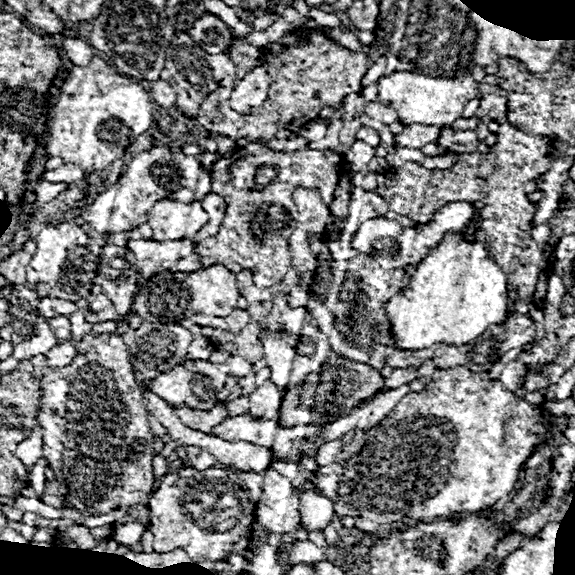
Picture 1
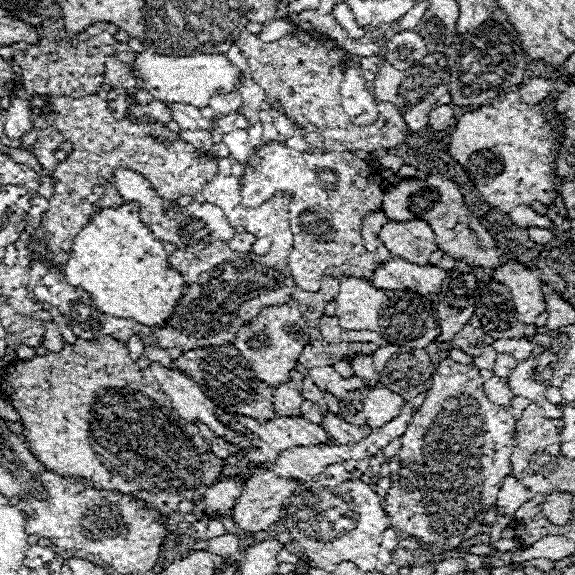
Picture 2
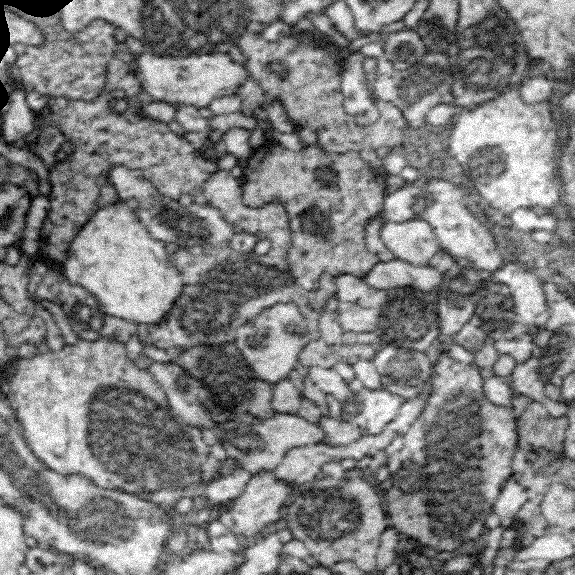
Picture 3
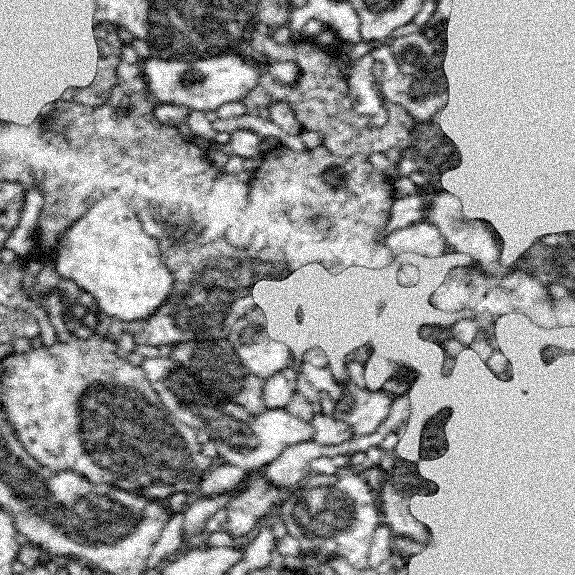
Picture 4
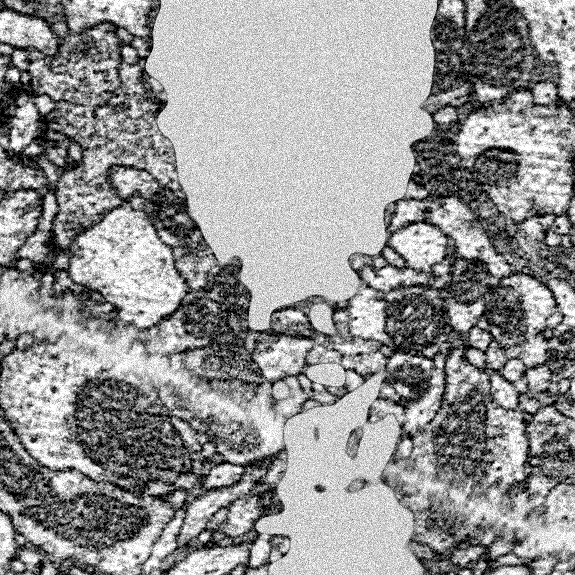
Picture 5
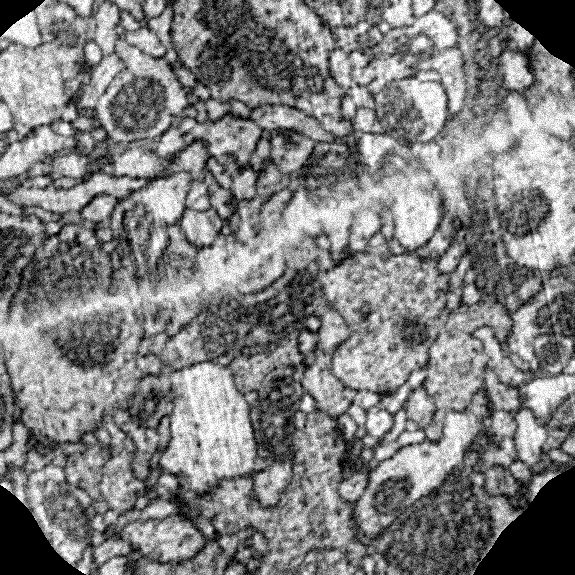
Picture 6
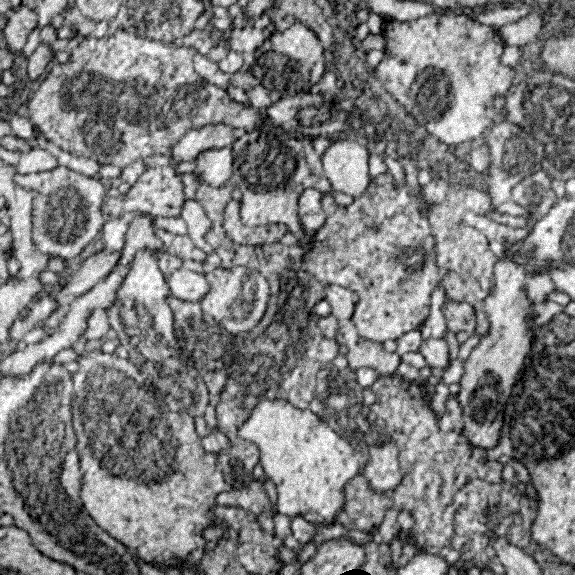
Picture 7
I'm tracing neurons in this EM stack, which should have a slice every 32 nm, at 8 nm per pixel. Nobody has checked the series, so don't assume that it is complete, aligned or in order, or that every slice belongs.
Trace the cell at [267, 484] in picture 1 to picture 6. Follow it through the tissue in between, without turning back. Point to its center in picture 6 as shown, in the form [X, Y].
[74, 165]

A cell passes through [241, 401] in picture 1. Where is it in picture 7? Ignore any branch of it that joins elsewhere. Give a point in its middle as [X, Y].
[168, 264]

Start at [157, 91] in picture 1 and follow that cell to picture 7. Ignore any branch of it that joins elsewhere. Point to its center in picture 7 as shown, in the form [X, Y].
[479, 158]

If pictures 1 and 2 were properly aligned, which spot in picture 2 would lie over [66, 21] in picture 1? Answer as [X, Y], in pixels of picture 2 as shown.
[551, 63]

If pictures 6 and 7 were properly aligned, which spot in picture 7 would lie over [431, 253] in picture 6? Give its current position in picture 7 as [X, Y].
[377, 184]

